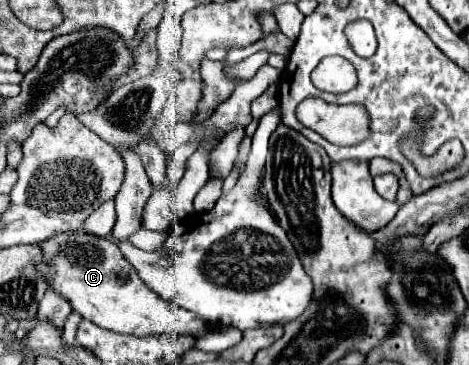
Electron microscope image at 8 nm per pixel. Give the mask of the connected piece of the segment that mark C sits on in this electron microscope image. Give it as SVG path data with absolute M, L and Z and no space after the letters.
M67 231L47 241L39 243L43 251L43 261L35 269L45 277L51 291L69 301L71 309L83 319L117 333L131 335L203 335L209 329L203 329L203 321L175 303L165 301L137 277L133 265L123 257L117 243L95 237L85 231Z

